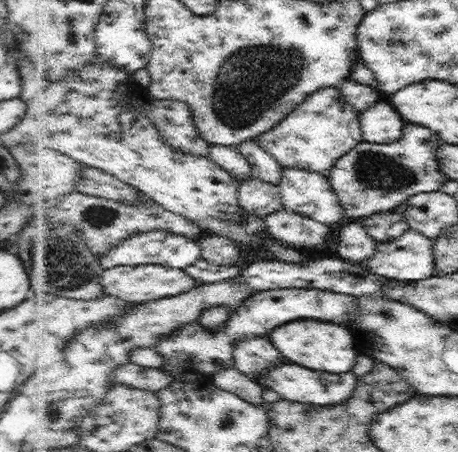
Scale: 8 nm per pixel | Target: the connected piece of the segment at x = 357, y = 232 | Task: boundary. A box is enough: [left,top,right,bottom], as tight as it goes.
[337,220,380,263]

